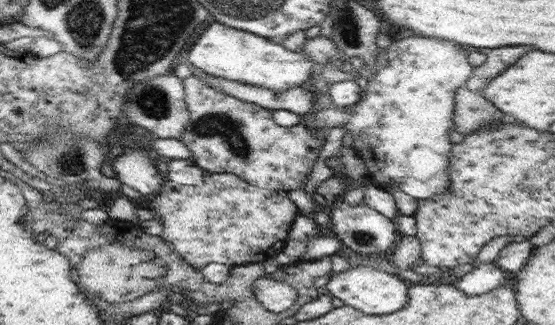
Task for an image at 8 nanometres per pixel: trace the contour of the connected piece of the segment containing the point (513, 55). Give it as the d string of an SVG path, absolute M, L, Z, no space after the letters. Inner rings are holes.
M515 45L493 48L486 54L486 60L474 66L473 74L467 79L466 87L474 92L483 91L492 78L504 73L511 65L519 60L521 54L534 49L529 45Z

